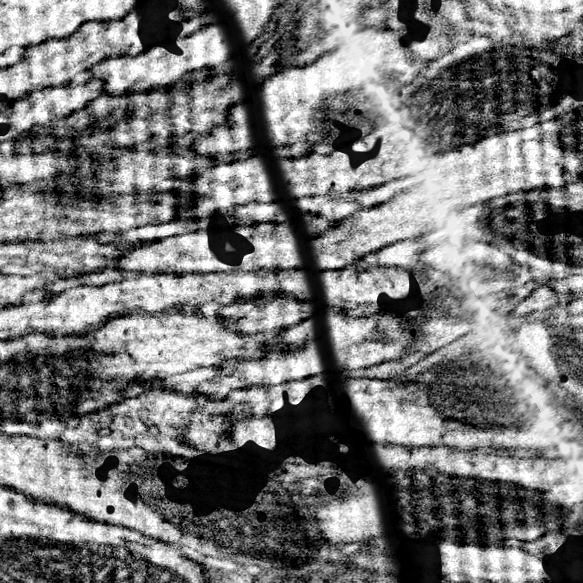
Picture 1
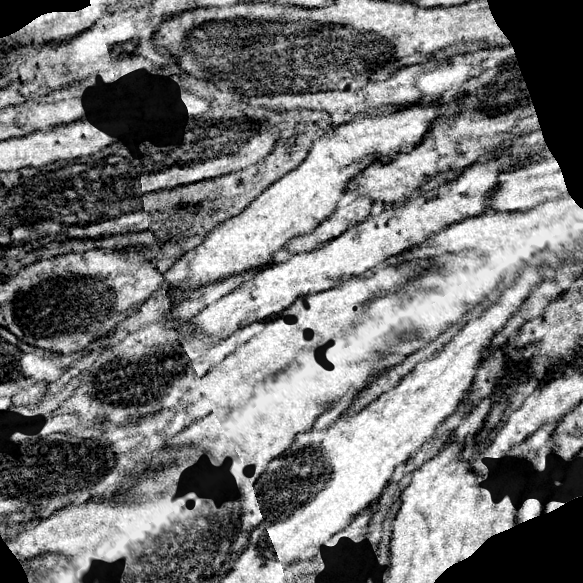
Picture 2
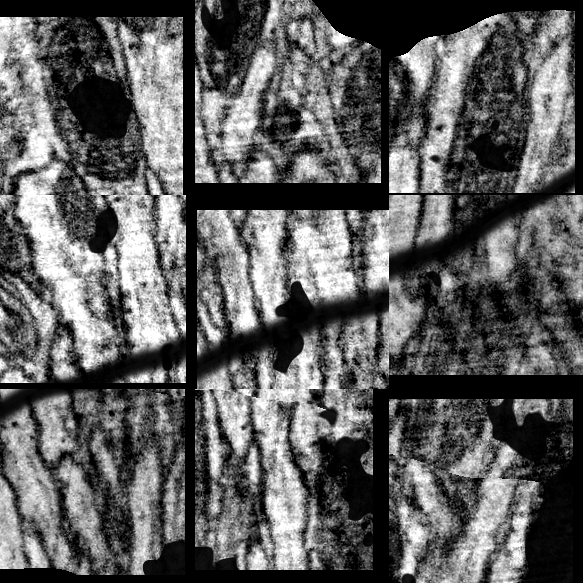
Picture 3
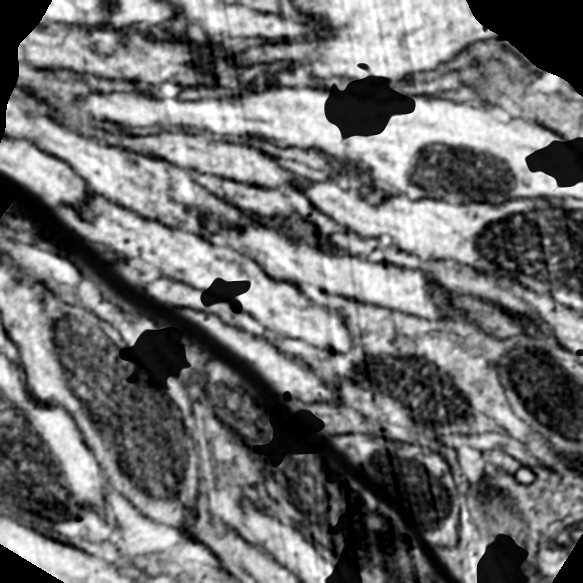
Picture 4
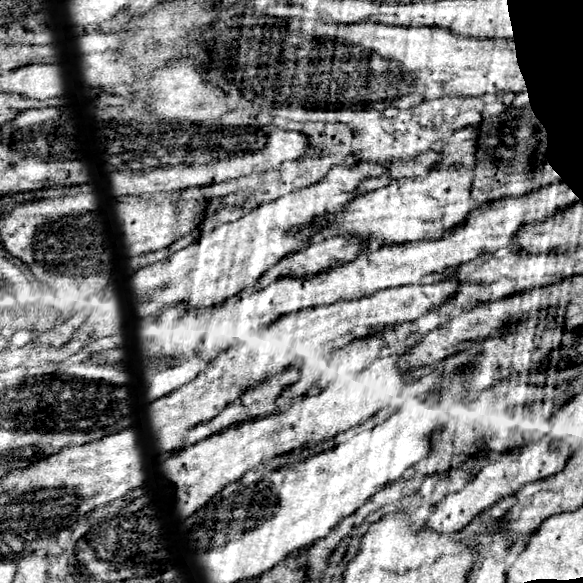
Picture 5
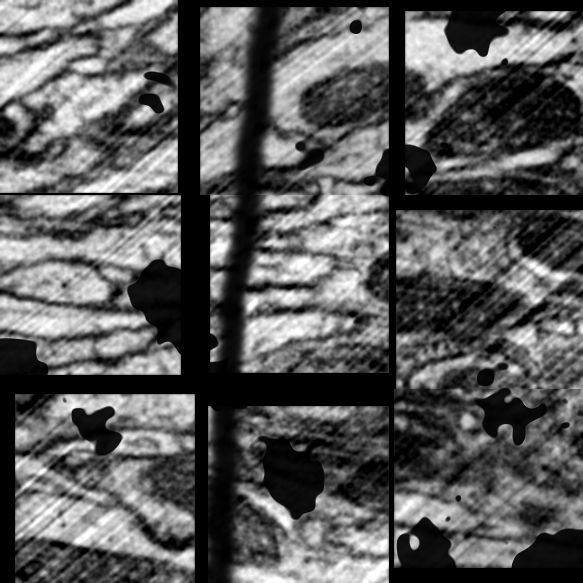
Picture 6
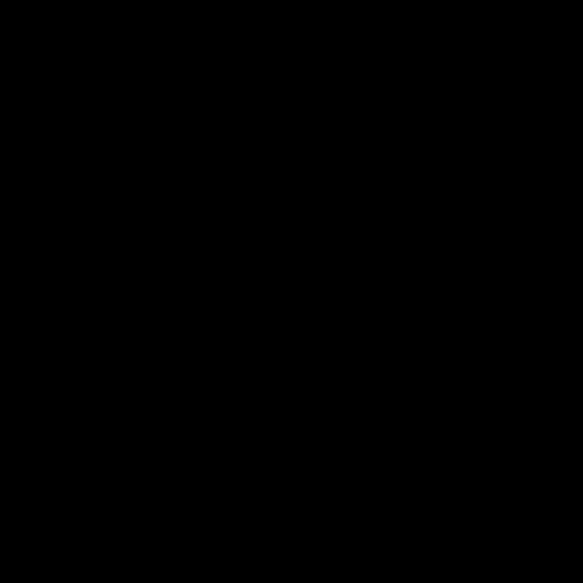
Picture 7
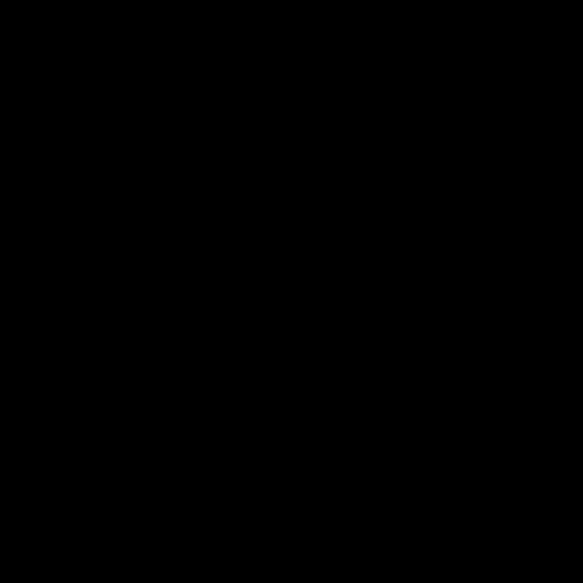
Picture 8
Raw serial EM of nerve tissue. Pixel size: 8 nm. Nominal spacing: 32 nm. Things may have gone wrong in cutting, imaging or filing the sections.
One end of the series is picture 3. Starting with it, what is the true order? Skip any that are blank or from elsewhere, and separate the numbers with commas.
3, 1, 5, 2, 4, 6

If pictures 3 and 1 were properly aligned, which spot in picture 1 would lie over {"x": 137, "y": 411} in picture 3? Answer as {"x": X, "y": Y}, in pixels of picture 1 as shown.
{"x": 157, "y": 152}

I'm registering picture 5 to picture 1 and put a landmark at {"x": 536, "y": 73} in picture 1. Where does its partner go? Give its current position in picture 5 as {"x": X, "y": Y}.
{"x": 127, "y": 551}

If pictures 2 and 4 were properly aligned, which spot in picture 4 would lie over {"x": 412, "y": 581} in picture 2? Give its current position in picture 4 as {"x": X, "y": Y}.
{"x": 463, "y": 14}

